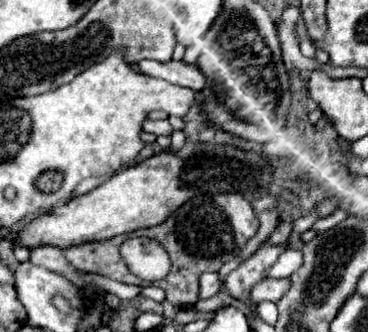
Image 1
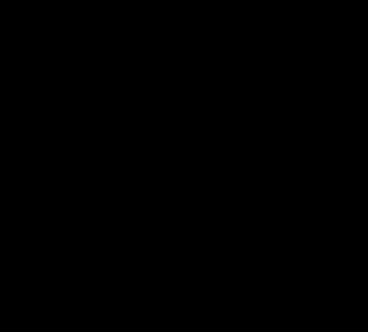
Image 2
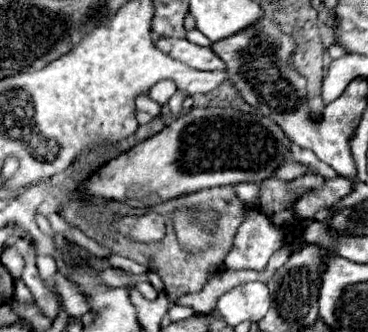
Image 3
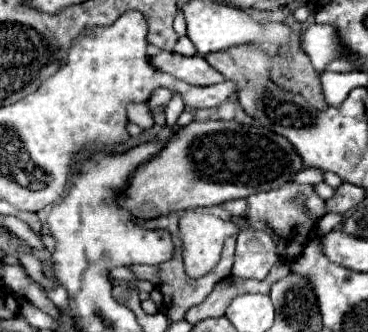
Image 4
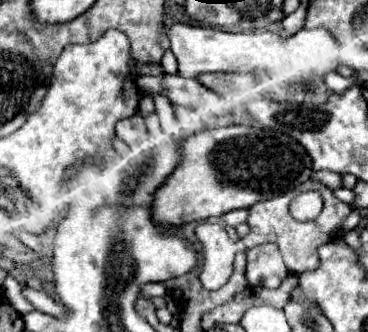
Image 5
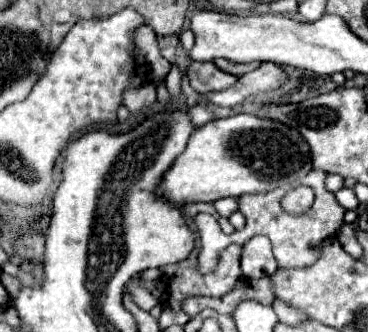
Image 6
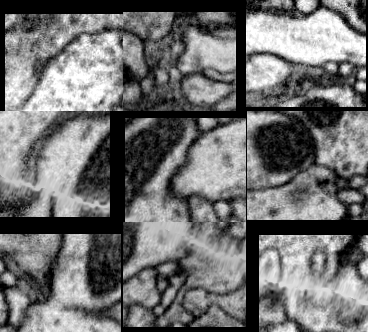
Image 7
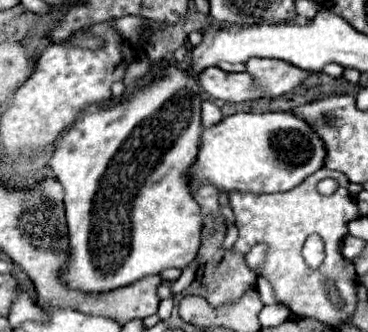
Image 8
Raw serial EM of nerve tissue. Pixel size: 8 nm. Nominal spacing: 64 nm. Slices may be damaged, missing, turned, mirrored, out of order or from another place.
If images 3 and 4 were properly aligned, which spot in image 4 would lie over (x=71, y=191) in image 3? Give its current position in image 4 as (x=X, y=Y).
(x=72, y=214)

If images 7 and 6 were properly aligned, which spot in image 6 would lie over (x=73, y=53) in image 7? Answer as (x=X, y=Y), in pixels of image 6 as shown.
(x=73, y=41)

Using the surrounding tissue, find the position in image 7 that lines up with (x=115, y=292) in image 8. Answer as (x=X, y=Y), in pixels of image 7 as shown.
(x=113, y=301)

